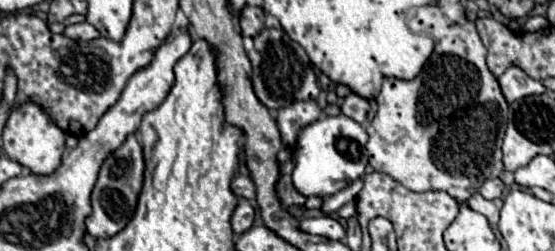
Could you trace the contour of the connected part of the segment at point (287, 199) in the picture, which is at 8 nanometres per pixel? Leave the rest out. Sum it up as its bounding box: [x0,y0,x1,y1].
[277,162,305,206]

